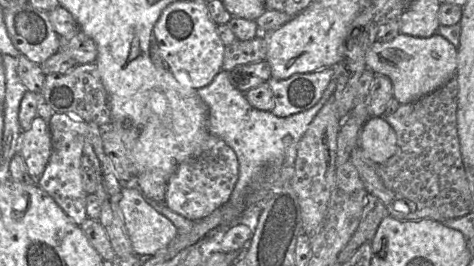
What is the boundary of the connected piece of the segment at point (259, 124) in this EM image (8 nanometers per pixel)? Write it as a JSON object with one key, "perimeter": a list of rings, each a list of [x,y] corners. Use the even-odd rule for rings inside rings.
{"perimeter":[[[222,69],[210,84],[197,89],[208,109],[209,133],[223,140],[235,152],[238,160],[238,181],[226,204],[228,208],[236,210],[235,222],[241,221],[251,210],[261,211],[278,187],[291,184],[300,140],[336,87],[337,77],[334,74],[322,97],[313,107],[287,117],[278,117],[269,111],[253,108],[244,93],[232,85],[228,71]],[[268,165],[274,168],[273,172],[267,177],[260,176],[261,170]]]}

